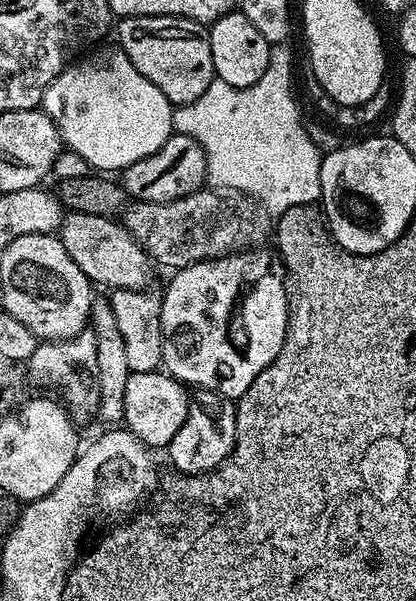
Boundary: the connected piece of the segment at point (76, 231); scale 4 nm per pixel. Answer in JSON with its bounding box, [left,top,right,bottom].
[58,213,154,290]

